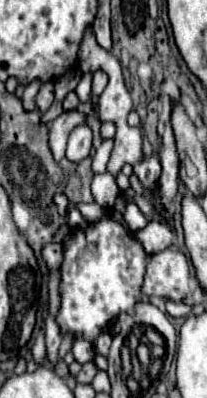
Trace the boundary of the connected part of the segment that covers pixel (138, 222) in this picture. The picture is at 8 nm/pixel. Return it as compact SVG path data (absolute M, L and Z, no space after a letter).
M133 203L127 205L124 218L128 222L129 230L133 233L145 229L145 225L147 225L147 219L141 215L141 211Z

